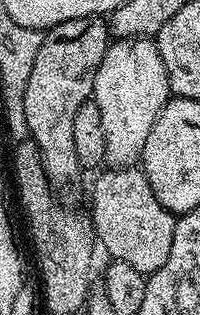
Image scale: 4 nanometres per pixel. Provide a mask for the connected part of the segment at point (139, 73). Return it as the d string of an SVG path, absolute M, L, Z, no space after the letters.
M120 37L115 41L108 45L97 68L93 101L101 108L106 161L112 167L127 168L140 161L145 140L149 140L149 132L153 132L153 124L172 93L161 52L150 37Z

